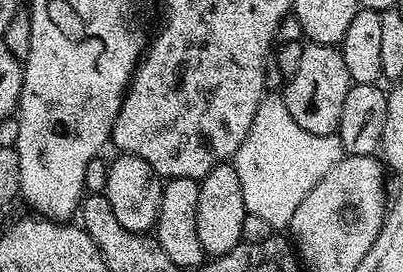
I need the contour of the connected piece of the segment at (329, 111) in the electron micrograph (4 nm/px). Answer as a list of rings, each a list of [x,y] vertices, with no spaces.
[[[308,42],[306,46],[281,94],[289,109],[289,117],[293,117],[301,129],[318,135],[333,135],[339,130],[341,108],[345,105],[345,97],[352,84],[349,69],[345,69],[343,54],[338,46],[313,42]]]

